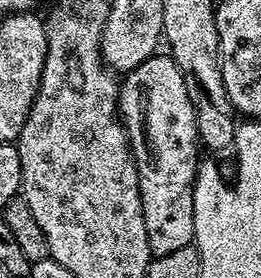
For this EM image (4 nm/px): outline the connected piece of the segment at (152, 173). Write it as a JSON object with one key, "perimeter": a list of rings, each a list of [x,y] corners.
{"perimeter":[[[170,55],[150,56],[122,77],[119,86],[119,119],[127,132],[137,166],[141,206],[149,246],[155,256],[173,254],[195,239],[193,186],[199,173],[201,143],[185,78]]]}

